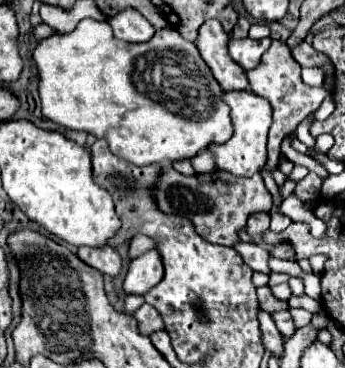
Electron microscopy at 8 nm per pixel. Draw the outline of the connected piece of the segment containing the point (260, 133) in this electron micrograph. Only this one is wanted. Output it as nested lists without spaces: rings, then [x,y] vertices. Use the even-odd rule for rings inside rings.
[[[222,91],[222,101],[226,101],[226,105],[230,107],[234,135],[226,143],[212,145],[206,151],[212,153],[216,167],[220,171],[228,171],[240,177],[250,177],[258,173],[258,169],[266,163],[266,135],[272,123],[270,103],[264,97],[256,97],[250,91]]]

